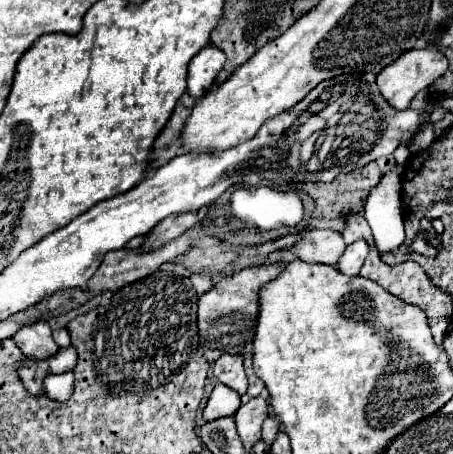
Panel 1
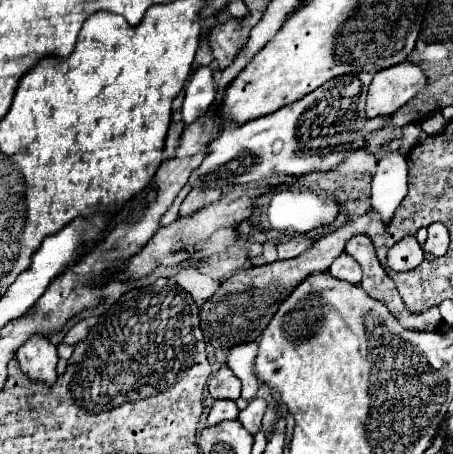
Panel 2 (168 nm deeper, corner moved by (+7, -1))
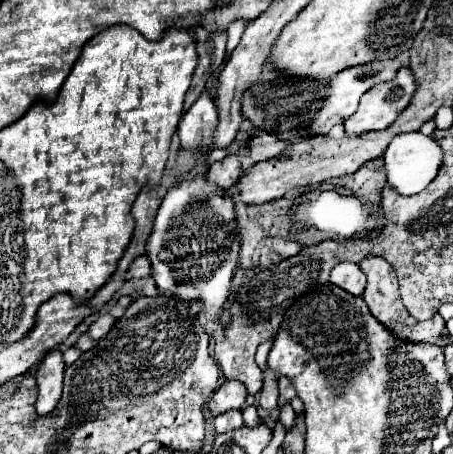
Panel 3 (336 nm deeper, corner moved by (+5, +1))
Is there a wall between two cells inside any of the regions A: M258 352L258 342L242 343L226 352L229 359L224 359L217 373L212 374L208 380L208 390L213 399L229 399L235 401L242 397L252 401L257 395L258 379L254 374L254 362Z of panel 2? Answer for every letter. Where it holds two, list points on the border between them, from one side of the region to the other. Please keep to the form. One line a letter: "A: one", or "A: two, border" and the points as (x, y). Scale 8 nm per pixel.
A: two, border (224, 362), (241, 383), (240, 396)

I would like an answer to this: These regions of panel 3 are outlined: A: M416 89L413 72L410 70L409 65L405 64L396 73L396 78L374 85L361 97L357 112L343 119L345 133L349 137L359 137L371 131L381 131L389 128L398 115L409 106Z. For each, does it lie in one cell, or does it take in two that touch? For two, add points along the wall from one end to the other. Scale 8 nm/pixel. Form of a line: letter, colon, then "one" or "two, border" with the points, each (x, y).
A: one

